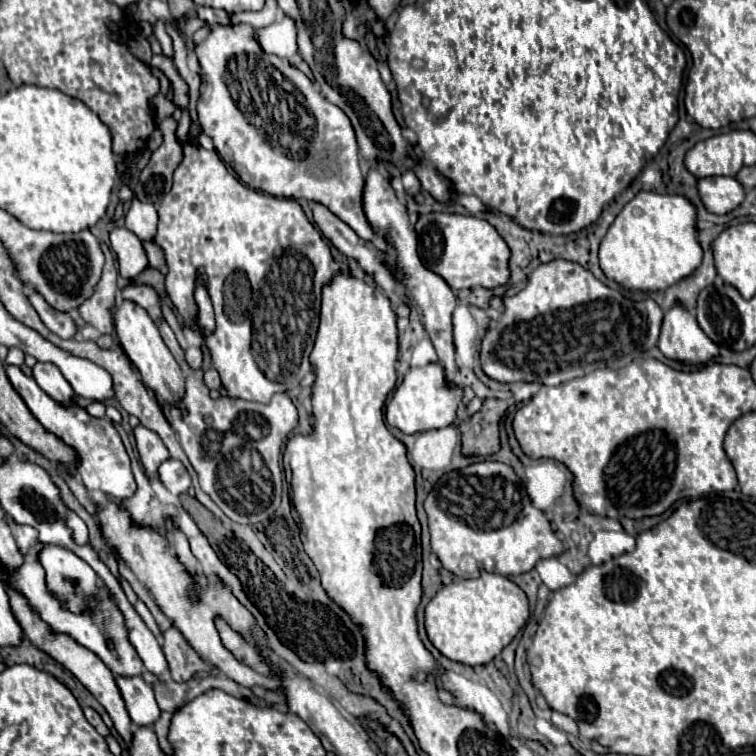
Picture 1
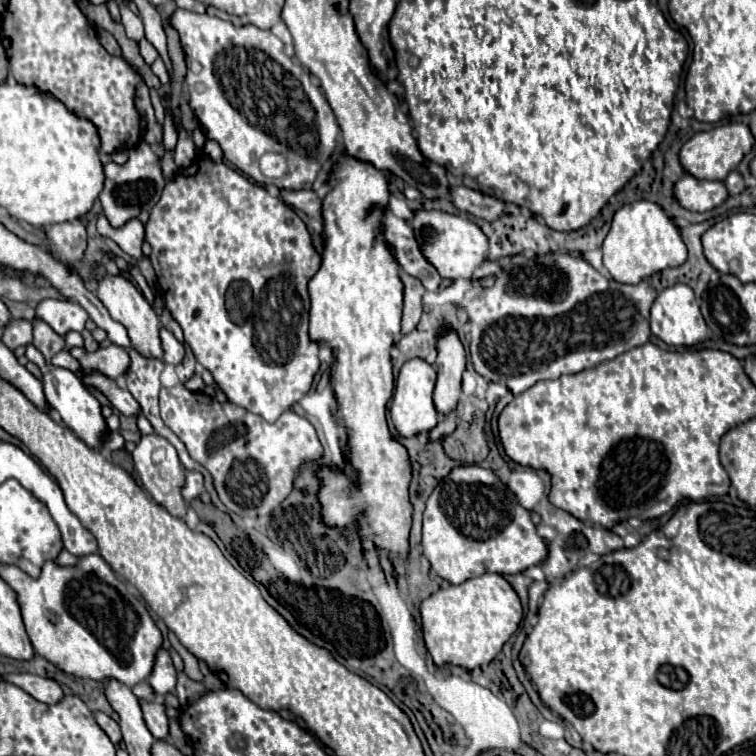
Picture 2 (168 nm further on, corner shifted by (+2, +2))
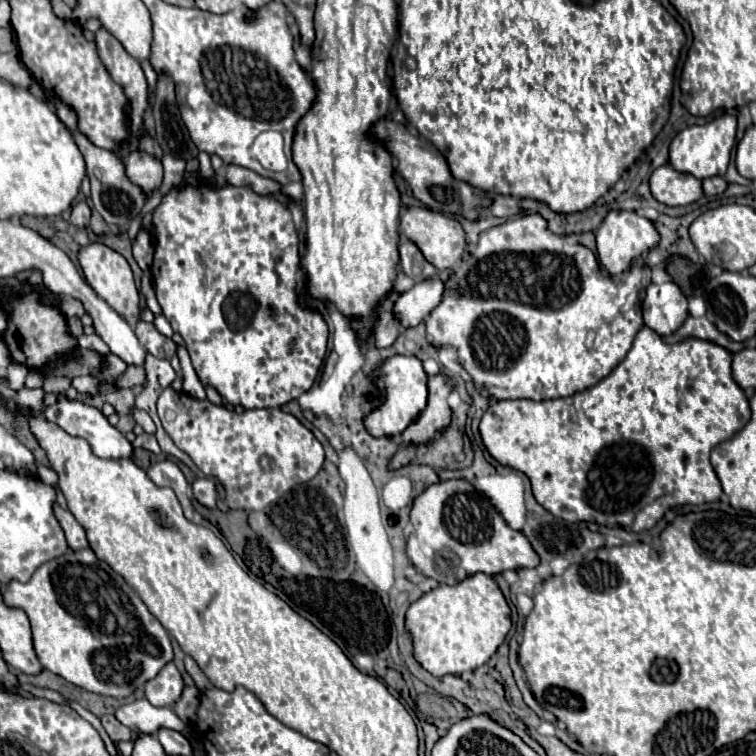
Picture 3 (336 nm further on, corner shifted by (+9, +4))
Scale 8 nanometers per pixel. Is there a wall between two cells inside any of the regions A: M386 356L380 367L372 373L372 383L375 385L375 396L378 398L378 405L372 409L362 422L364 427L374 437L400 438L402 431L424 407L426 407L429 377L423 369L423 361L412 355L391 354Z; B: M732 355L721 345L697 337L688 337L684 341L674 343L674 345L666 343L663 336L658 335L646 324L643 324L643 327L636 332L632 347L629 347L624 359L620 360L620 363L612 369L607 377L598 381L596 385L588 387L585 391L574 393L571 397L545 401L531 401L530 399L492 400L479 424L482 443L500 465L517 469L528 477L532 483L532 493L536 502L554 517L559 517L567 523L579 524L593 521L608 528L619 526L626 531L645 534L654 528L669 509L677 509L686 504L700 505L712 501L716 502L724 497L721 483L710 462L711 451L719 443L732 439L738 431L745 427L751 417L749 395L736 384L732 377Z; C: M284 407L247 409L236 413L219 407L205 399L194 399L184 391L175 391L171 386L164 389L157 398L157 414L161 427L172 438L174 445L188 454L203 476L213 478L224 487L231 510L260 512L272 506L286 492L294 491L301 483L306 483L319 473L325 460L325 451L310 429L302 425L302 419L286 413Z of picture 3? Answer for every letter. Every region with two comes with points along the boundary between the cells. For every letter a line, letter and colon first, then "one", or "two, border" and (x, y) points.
A: one
B: one
C: one

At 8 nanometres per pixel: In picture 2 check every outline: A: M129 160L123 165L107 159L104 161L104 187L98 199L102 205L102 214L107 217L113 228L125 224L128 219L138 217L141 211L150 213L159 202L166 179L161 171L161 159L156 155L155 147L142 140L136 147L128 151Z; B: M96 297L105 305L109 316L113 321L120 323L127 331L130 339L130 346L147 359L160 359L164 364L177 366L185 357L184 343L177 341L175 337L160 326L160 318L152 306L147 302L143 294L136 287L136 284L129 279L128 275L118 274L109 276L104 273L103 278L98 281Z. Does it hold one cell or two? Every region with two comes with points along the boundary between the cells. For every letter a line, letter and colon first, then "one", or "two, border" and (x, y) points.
A: one
B: two, border (161, 327), (159, 335), (163, 352), (162, 359)

